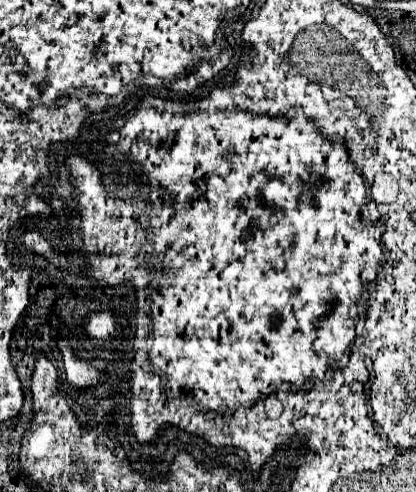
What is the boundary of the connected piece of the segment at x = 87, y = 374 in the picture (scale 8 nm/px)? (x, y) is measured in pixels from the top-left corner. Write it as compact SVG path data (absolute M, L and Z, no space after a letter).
M59 341L59 349L63 353L63 361L65 361L65 371L67 371L67 381L77 385L77 387L85 387L85 385L91 385L91 381L95 383L99 379L99 371L93 369L91 365L83 363L83 361L77 361L69 349L67 343Z

